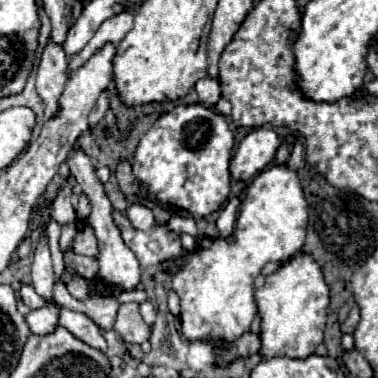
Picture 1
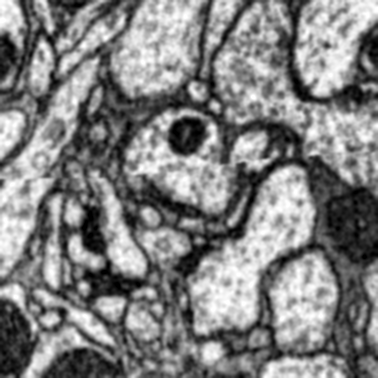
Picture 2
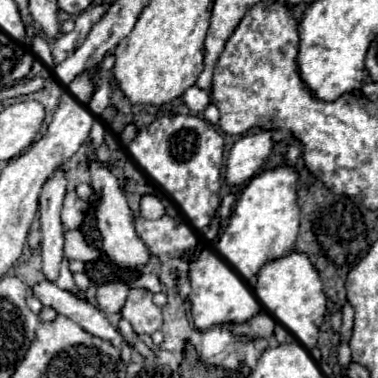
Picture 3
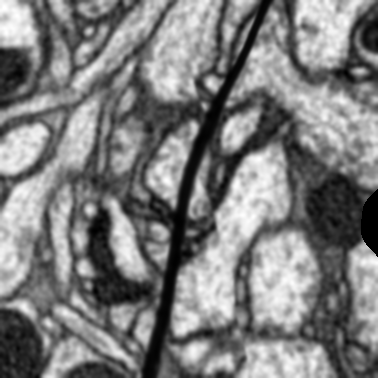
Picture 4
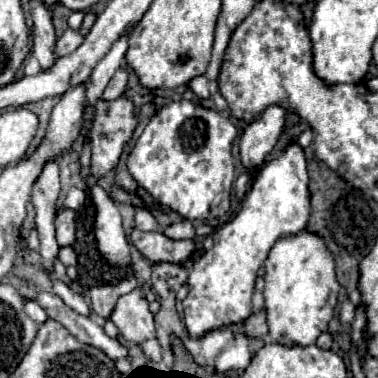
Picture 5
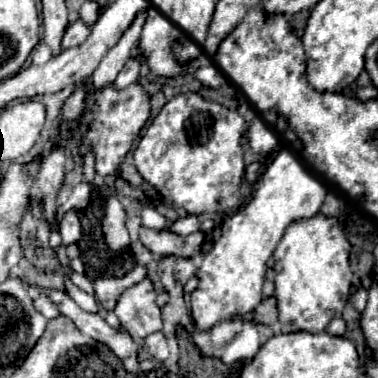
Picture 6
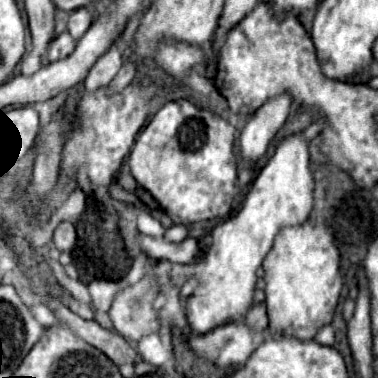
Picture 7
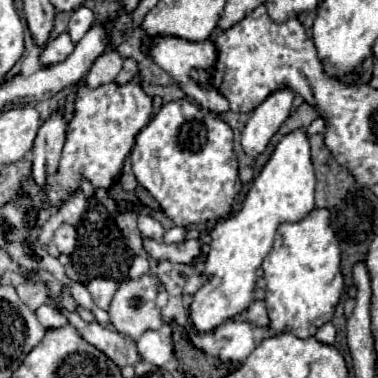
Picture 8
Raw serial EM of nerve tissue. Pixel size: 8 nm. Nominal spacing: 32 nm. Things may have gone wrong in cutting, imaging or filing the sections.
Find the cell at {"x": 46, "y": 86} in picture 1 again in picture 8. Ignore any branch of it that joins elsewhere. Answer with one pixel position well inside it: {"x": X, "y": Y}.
{"x": 38, "y": 11}

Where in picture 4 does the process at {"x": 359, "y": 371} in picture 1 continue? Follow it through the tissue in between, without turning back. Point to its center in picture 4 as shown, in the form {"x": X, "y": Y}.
{"x": 361, "y": 364}

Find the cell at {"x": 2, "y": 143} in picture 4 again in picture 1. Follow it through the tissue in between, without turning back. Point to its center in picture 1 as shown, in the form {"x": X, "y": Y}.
{"x": 0, "y": 142}

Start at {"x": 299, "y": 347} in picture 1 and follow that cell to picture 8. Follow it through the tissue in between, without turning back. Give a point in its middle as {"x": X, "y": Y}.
{"x": 304, "y": 284}

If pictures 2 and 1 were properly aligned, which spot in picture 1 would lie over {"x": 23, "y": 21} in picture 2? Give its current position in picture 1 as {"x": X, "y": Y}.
{"x": 32, "y": 20}

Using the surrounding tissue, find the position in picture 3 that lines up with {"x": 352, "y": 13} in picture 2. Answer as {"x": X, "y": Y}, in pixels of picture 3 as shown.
{"x": 356, "y": 17}

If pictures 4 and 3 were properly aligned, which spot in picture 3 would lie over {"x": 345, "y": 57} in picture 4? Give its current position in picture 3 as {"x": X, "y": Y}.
{"x": 360, "y": 74}

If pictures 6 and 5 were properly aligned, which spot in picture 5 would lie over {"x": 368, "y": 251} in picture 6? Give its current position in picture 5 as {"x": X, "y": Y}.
{"x": 356, "y": 262}

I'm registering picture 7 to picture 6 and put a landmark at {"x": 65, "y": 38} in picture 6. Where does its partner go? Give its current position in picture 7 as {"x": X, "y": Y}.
{"x": 54, "y": 49}

